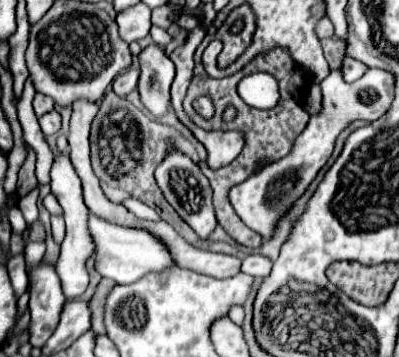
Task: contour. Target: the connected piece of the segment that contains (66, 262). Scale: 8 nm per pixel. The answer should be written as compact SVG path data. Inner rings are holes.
M61 153L53 161L53 167L51 167L51 193L57 197L59 205L63 207L63 217L65 217L65 223L67 223L67 235L65 235L65 239L61 243L61 255L59 255L59 261L57 261L55 271L57 271L59 279L61 279L65 297L67 299L75 299L75 297L79 297L87 289L87 283L89 283L89 275L87 275L87 269L85 269L85 261L91 257L93 239L91 239L89 229L87 229L89 209L83 203L81 181L79 181L79 175L75 173L75 169L73 169L67 153Z

